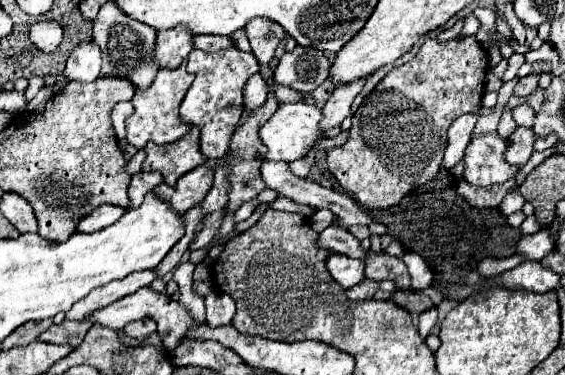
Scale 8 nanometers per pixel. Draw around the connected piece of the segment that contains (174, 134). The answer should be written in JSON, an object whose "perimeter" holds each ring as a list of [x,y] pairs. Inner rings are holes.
{"perimeter":[[[181,63],[177,69],[161,69],[153,85],[147,91],[137,91],[133,97],[135,113],[127,119],[127,141],[133,147],[143,149],[149,141],[153,141],[155,145],[167,145],[181,139],[191,129],[185,121],[179,121],[179,105],[191,83],[193,75],[187,73],[185,63]]]}

